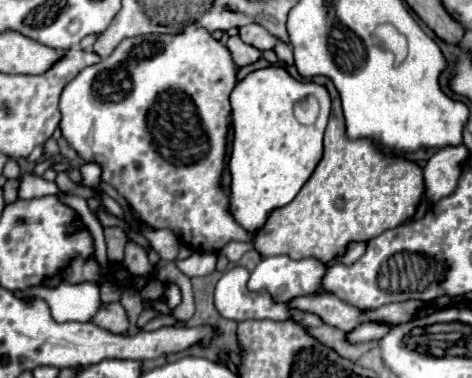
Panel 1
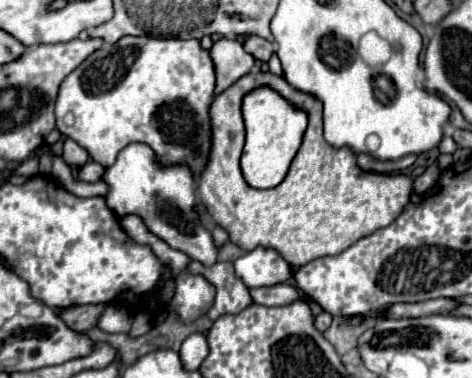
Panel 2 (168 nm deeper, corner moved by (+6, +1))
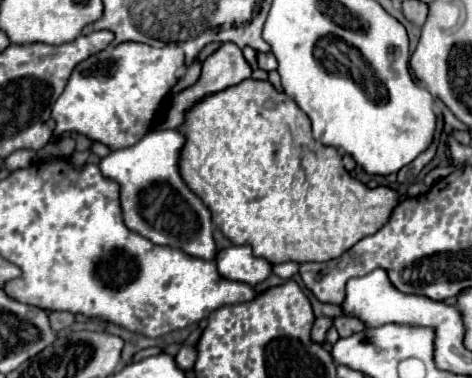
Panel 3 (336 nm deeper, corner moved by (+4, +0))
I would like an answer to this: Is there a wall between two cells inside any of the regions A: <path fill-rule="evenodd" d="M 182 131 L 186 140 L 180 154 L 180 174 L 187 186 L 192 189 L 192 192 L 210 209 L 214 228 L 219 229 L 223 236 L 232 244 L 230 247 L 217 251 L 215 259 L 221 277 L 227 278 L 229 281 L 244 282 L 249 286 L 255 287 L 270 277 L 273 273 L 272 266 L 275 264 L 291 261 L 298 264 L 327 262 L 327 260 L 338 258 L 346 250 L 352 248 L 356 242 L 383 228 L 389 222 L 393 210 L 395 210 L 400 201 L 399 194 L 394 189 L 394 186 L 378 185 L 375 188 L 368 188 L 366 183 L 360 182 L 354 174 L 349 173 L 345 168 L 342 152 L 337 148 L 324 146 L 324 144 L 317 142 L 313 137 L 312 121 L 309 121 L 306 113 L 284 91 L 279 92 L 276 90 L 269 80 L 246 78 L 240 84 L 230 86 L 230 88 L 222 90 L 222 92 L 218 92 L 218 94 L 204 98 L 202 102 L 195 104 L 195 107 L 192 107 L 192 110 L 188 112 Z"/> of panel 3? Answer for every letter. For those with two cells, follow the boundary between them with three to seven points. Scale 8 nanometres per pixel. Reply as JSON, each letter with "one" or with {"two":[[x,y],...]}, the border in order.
{"A":{"two":[[232,245],[246,244],[255,255],[265,257],[273,264]]}}

